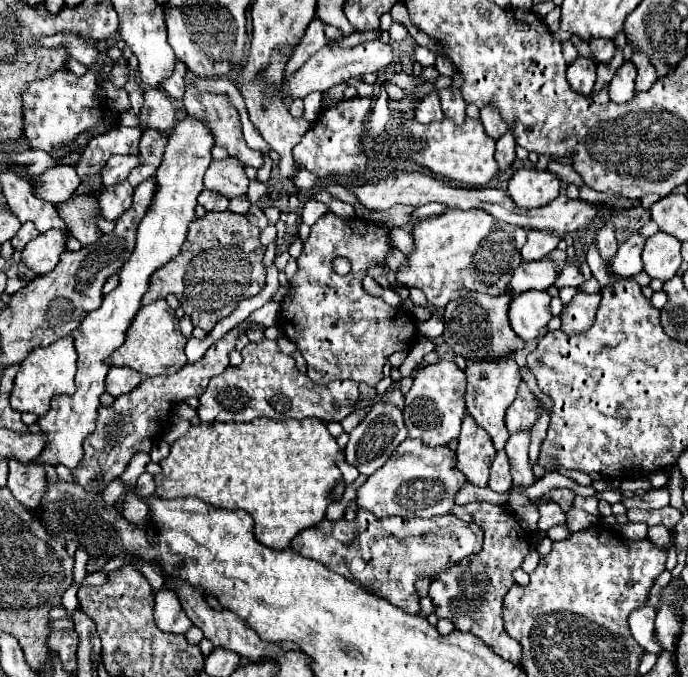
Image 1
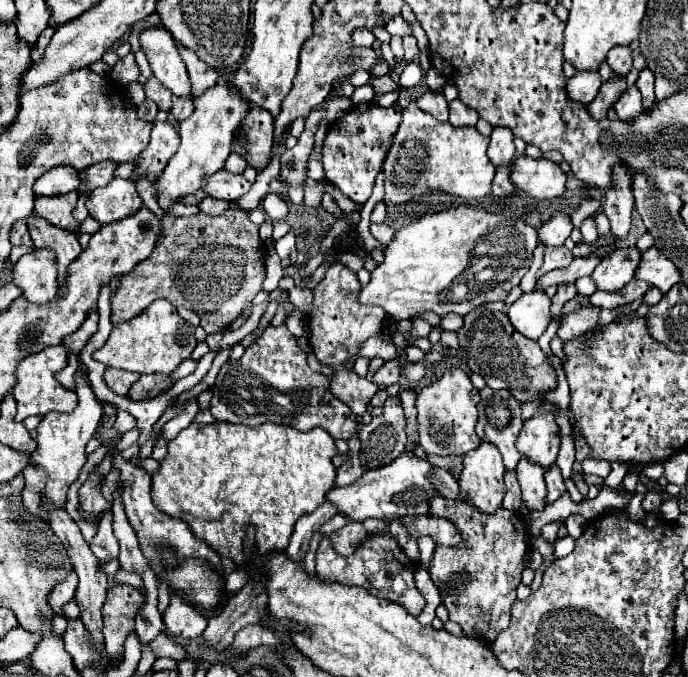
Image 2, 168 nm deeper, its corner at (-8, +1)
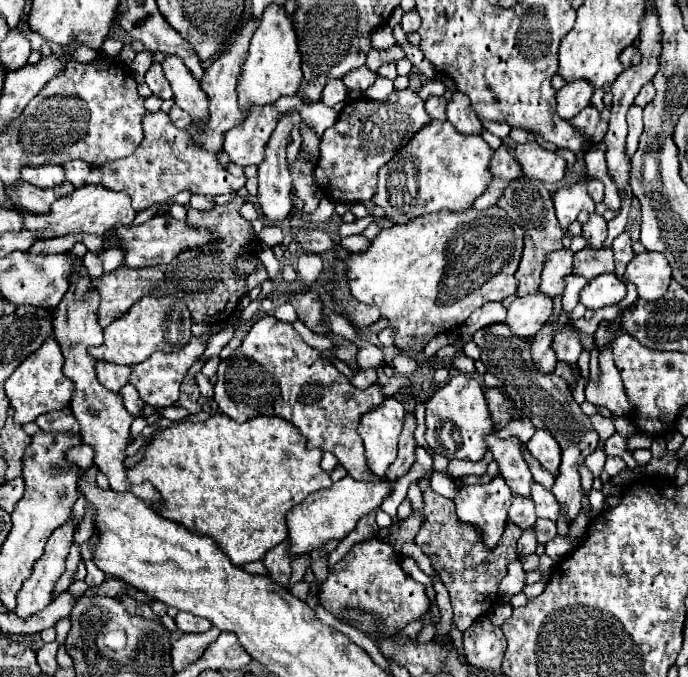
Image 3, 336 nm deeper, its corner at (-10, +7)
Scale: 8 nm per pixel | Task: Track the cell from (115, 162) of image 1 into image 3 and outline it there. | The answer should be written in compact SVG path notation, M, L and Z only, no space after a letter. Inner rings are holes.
M70 160L68 164L62 164L66 168L66 180L74 184L74 188L82 188L86 176L90 174L92 166L84 160Z

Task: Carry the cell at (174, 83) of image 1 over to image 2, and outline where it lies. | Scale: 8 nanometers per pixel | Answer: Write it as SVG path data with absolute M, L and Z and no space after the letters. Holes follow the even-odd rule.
M178 96L172 98L170 114L174 116L174 120L178 120L178 122L186 120L186 118L192 114L192 110L194 110L194 104L192 104L190 98L178 98Z

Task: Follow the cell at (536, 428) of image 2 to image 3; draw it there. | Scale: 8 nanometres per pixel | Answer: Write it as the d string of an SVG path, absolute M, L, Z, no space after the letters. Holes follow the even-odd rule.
M538 428L534 436L526 442L526 448L542 464L542 468L554 472L556 476L556 468L560 466L560 446L546 428Z

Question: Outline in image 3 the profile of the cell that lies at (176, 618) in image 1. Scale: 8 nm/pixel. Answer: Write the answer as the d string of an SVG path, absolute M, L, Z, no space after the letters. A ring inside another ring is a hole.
M178 612L176 614L176 626L180 632L206 632L212 628L212 624L206 618L188 614L188 612Z

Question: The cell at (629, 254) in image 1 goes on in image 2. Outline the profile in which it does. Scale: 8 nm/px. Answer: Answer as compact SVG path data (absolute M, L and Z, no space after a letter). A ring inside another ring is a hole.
M620 248L612 254L604 254L602 262L596 266L594 274L590 276L596 284L596 290L602 292L622 290L634 278L638 260L640 260L640 252L636 248Z

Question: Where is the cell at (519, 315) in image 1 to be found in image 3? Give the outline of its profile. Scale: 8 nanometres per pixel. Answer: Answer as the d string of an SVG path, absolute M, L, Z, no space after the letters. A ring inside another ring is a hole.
M542 292L522 296L508 306L508 316L506 324L510 326L514 336L524 336L530 338L534 336L540 326L550 318L552 314L552 298L548 298Z

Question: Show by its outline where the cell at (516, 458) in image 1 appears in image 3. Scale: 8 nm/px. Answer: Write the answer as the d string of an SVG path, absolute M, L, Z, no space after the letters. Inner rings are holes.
M532 482L532 498L536 502L536 516L538 518L548 518L548 520L556 520L560 504L556 500L556 496L552 496L552 492L548 488L544 488L538 482Z

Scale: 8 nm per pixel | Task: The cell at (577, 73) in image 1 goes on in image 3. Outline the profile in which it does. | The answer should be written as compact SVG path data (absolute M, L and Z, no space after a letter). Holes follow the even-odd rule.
M574 80L562 86L556 94L558 116L564 120L572 120L580 110L584 110L590 104L592 94L594 94L594 88L592 84L588 84L588 80Z

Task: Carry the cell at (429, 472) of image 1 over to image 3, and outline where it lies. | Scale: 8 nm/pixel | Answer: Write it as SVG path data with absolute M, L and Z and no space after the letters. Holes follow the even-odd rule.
M348 474L346 478L334 482L330 488L322 488L310 494L304 504L298 504L296 508L292 508L292 512L288 512L288 538L292 542L292 556L312 552L328 540L346 538L356 528L360 518L368 516L372 510L378 510L382 506L382 502L394 490L394 484L396 480L390 480L386 476L374 482L362 482Z

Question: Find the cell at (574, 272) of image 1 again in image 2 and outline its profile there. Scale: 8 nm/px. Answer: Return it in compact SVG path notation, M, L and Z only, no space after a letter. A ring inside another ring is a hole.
M566 284L566 286L560 286L558 288L558 292L556 292L556 296L552 298L552 308L550 308L550 312L552 312L552 320L562 320L562 316L564 316L564 312L562 312L562 306L568 302L568 300L572 300L576 296L576 288L574 288L574 284Z

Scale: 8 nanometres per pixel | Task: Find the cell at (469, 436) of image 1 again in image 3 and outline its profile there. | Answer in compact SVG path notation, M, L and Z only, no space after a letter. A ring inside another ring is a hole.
M496 474L486 484L460 488L456 492L454 504L456 504L458 518L480 528L484 536L484 544L494 548L504 532L510 500L512 500L512 492L508 490L506 480L500 474Z

